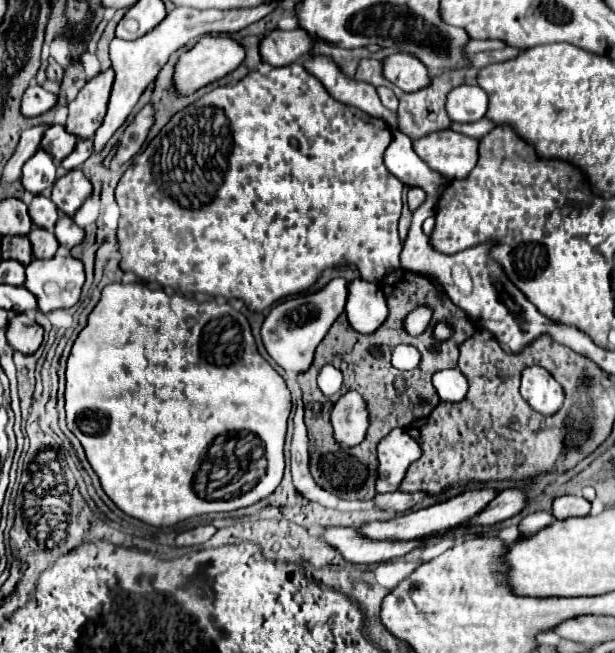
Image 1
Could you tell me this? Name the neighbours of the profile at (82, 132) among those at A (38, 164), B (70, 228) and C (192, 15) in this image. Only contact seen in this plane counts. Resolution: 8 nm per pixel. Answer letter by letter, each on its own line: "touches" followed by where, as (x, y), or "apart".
A: apart
B: apart
C: touches (107, 102)

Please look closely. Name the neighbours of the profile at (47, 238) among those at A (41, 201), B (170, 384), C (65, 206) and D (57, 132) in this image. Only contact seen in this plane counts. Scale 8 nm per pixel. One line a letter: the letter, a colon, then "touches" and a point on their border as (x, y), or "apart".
A: touches (42, 227)
B: apart
C: apart
D: apart

